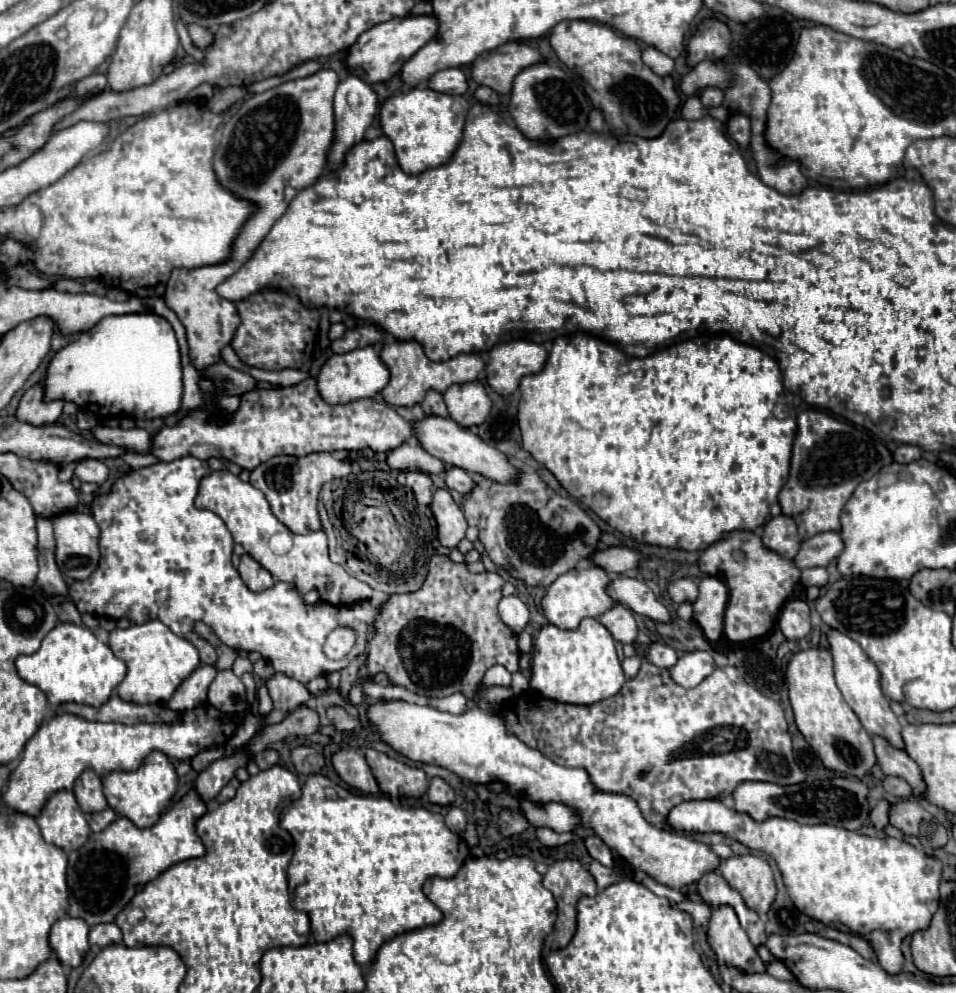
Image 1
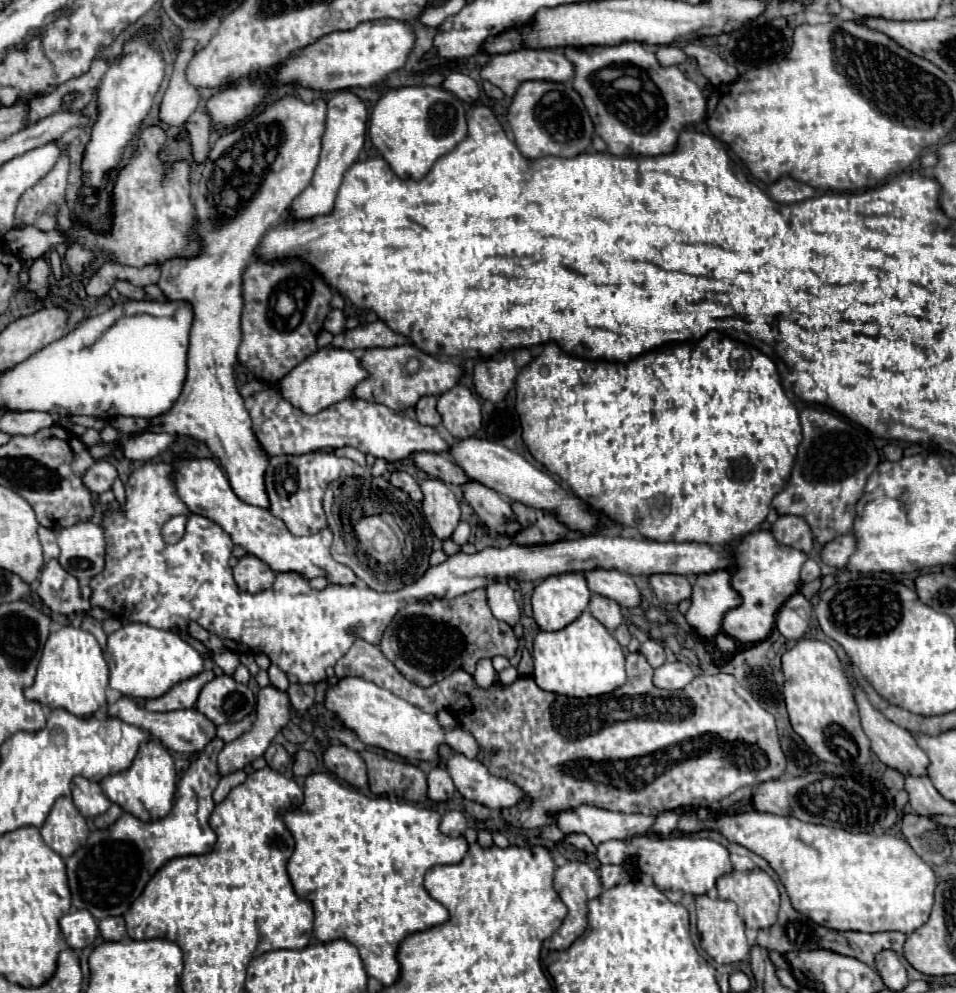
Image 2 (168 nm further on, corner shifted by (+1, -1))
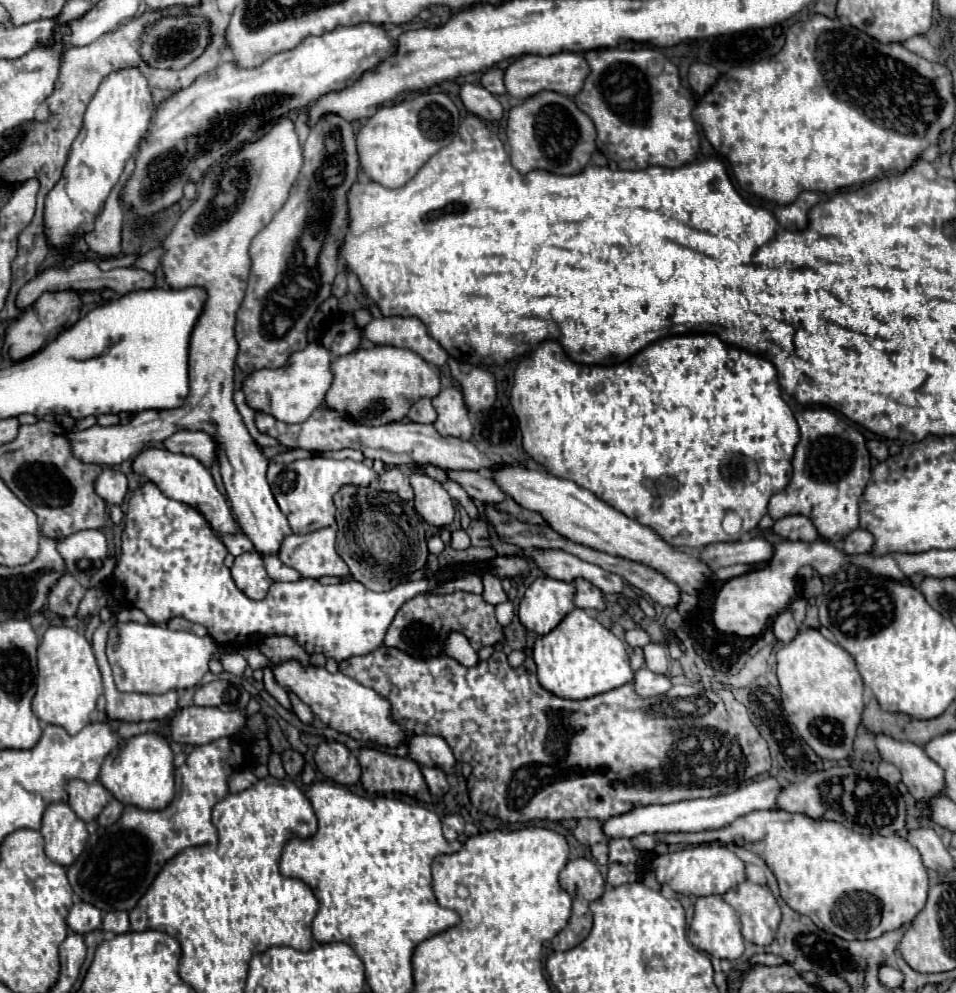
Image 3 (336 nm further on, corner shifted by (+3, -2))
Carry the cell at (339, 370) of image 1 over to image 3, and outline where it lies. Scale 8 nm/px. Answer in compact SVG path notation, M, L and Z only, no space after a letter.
M309 343L299 353L293 353L283 369L259 369L259 373L251 373L241 385L247 405L253 411L273 415L279 421L303 423L323 403L323 397L333 381L329 369L331 359L331 353L323 345Z

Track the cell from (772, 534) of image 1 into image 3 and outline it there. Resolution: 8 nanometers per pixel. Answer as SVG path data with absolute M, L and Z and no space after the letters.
M789 515L789 517L775 521L773 531L775 535L787 541L807 541L809 543L819 537L815 525L811 525L811 519L803 515Z

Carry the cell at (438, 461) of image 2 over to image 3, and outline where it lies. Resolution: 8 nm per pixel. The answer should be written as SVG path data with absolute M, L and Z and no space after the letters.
M483 469L483 471L449 471L449 479L459 483L469 497L473 497L479 503L501 503L507 499L507 495L499 489L499 485L495 483L491 471Z

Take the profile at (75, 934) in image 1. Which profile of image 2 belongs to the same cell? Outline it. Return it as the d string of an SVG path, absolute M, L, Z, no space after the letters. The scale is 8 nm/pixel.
M75 910L59 920L63 938L69 948L83 950L97 938L97 922L89 910Z

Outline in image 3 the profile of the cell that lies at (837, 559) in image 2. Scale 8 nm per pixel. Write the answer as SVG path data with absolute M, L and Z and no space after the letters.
M855 529L853 533L849 533L845 537L845 547L843 551L849 555L857 555L857 553L869 553L873 549L873 535L865 529Z

